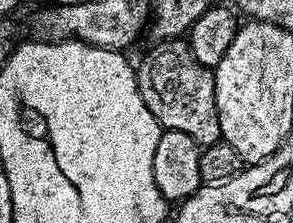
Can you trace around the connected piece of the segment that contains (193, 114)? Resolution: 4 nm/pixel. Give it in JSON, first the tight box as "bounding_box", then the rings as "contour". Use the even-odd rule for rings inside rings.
{"bounding_box":[136,38,220,147],"contour":[[[182,38],[157,41],[154,47],[136,62],[140,96],[148,104],[148,112],[156,116],[163,130],[175,130],[192,136],[199,147],[220,141],[220,116],[216,108],[216,84],[211,67],[200,64],[192,56],[189,41]]]}

